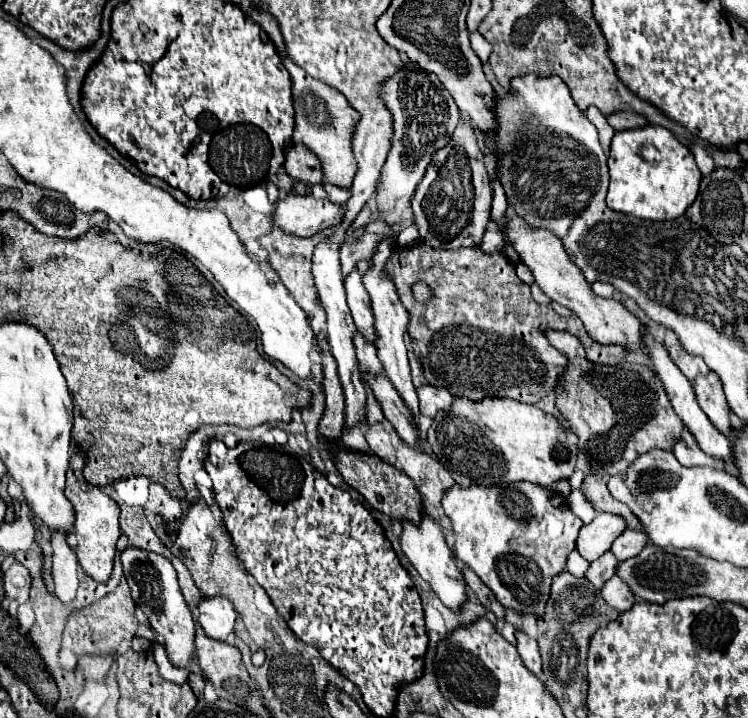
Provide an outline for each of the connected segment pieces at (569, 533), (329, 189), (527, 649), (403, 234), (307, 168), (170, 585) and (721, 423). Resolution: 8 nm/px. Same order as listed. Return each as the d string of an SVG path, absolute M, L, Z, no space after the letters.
M528 481L512 483L512 497L502 487L452 485L442 499L452 521L456 557L466 563L510 609L540 617L552 579L566 571L566 559L576 549L582 521L568 509L562 495Z
M324 183L324 191L328 195L328 201L332 201L334 205L342 205L344 197L348 197L348 189L340 189L340 187L334 187L334 185Z
M516 631L516 639L518 639L518 643L516 643L518 655L522 657L524 665L526 665L532 673L540 673L542 663L540 663L540 653L538 653L538 643L536 643L536 639L528 637L528 635L522 633L522 631Z
M415 225L402 230L397 237L398 247L410 247L419 242L420 236Z
M292 143L284 151L284 169L290 177L296 177L298 181L304 181L308 185L316 185L322 179L320 173L320 161L316 161L316 155L308 151L302 143Z
M128 547L122 553L122 565L124 565L124 575L132 591L132 599L148 615L148 623L152 625L152 629L162 637L170 663L174 667L186 669L188 663L196 659L196 643L194 643L196 627L194 627L192 611L188 609L182 597L182 591L178 587L174 567L162 555L136 549L136 547Z
M708 373L706 377L700 375L694 381L694 393L702 411L708 415L712 425L724 433L726 437L732 435L732 421L730 421L730 407L722 389L722 383L716 373Z

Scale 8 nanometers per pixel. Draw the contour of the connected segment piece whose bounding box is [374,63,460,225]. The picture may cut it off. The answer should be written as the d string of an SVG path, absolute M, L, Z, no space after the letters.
M414 63L398 69L398 73L380 83L380 99L392 115L394 133L390 139L388 157L380 171L374 201L380 213L380 221L394 225L406 219L410 199L416 191L416 185L422 181L432 155L444 149L452 139L452 133L460 123L460 109L454 103L454 97L444 89L440 79L434 73L422 71Z

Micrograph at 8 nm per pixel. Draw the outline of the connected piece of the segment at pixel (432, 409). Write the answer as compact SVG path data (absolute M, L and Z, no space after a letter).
M422 385L418 387L418 397L420 397L420 413L426 417L434 417L440 409L450 409L452 395L446 389L436 389L432 385Z

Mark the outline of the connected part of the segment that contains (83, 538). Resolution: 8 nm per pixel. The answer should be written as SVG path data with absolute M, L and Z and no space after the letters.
M76 451L74 459L70 463L70 469L68 469L68 479L66 479L66 497L76 511L76 525L74 525L74 531L68 535L68 545L76 553L78 563L82 565L84 571L94 581L106 583L112 575L116 543L120 537L120 523L118 523L120 507L112 497L108 497L106 493L102 493L94 485L90 485L82 477L82 469L84 469L84 455L80 451Z

